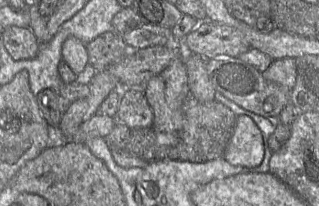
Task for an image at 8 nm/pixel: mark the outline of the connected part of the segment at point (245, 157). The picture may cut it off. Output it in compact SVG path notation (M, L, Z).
M237 116L224 158L235 166L255 168L262 163L264 154L264 140L259 127L250 117Z

